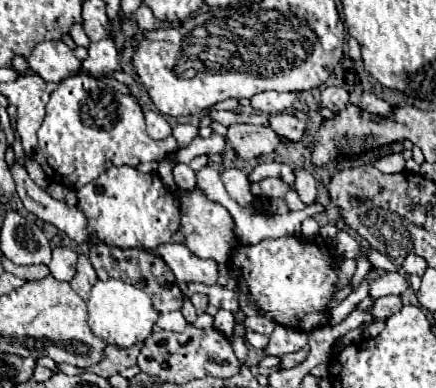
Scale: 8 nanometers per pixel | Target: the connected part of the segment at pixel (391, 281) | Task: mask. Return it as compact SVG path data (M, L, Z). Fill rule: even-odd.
M383 271L383 275L371 283L371 291L369 293L375 299L379 299L383 295L403 295L409 287L411 285L409 285L405 275L401 275L401 273L385 273Z

